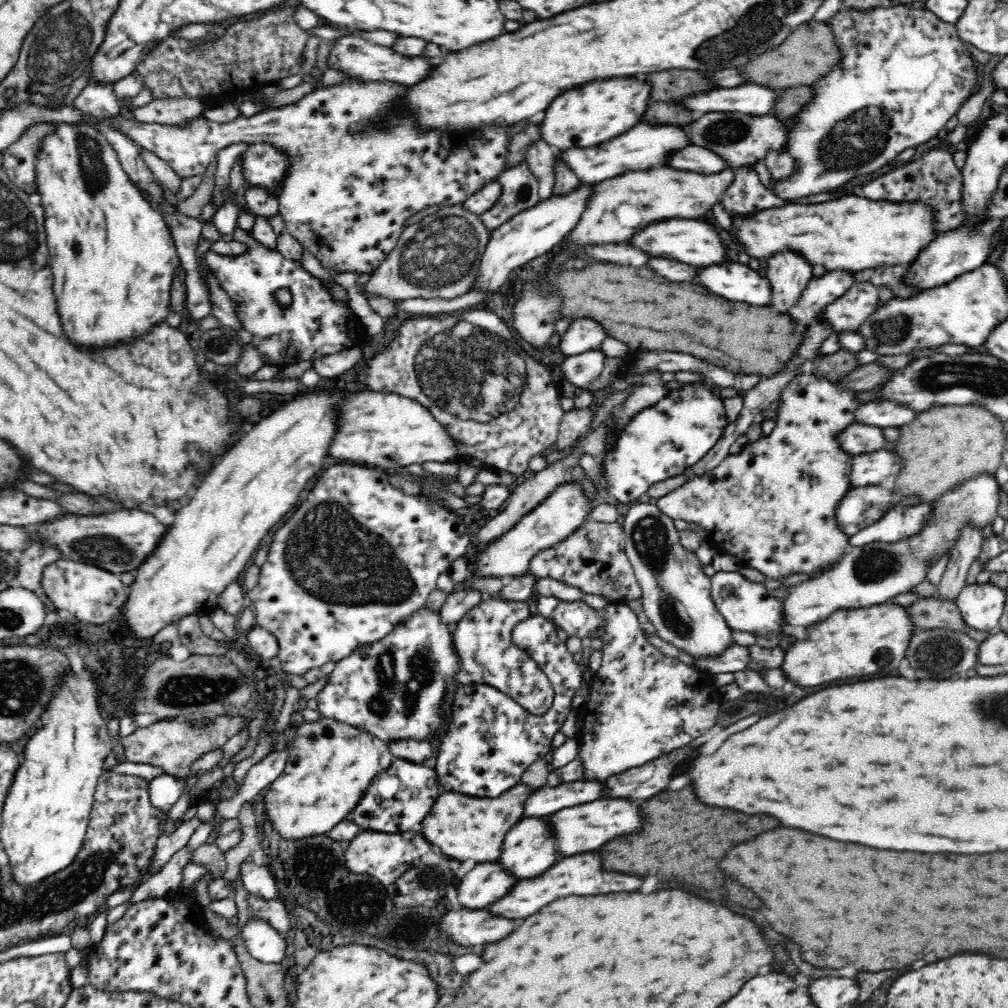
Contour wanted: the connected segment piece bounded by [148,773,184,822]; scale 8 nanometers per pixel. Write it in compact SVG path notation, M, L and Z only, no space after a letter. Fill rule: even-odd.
M166 773L148 780L150 803L162 815L166 815L167 822L170 822L169 811L172 805L180 798L182 790L184 790L184 780L176 779Z

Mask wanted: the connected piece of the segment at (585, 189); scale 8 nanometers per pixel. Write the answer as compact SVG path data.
M580 182L572 192L560 196L553 194L550 198L541 199L535 206L514 215L502 226L494 229L492 240L486 246L482 257L480 276L474 289L482 288L494 292L506 282L514 269L535 260L537 256L546 255L554 247L564 243L582 220L582 214L586 212L593 195L593 186L594 184Z

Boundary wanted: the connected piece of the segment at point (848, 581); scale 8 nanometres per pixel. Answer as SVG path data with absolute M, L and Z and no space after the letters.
M992 473L970 476L966 482L944 493L938 500L930 502L930 518L924 522L920 532L896 540L896 542L870 542L850 550L830 569L800 584L785 584L776 579L765 579L768 589L787 592L783 600L785 624L805 626L826 620L840 609L866 608L888 603L895 596L909 593L926 579L926 573L951 550L964 527L980 529L992 526L998 515L1002 489Z

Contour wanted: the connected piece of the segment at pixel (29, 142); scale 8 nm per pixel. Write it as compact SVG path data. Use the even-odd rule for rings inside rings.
M41 122L27 128L19 139L2 151L2 168L10 180L24 192L36 190L36 150L42 148L42 138L52 132L51 122Z

